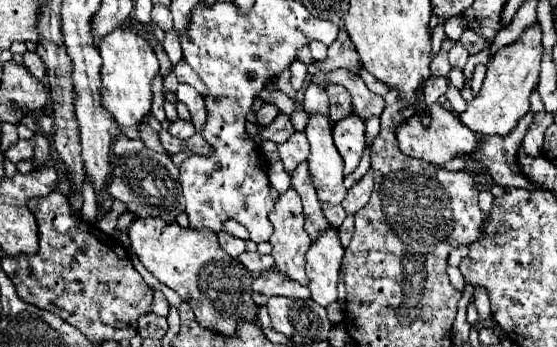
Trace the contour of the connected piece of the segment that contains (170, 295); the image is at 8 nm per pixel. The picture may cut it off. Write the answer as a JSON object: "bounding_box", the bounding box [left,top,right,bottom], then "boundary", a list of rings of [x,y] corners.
{"bounding_box":[153,282,182,308],"boundary":[[[158,282],[158,284],[153,287],[155,287],[154,292],[158,290],[163,293],[170,305],[178,308],[182,303],[182,299],[180,298],[180,296],[174,290],[170,289],[164,284]]]}

